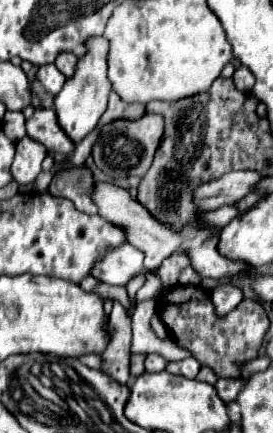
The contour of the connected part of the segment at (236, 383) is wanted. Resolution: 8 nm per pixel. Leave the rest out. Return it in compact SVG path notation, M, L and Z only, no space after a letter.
M219 378L219 380L215 382L215 390L217 390L219 398L221 398L225 404L229 404L229 402L233 402L235 396L241 392L243 384L245 384L243 378L239 378L239 380L223 380L223 378Z

